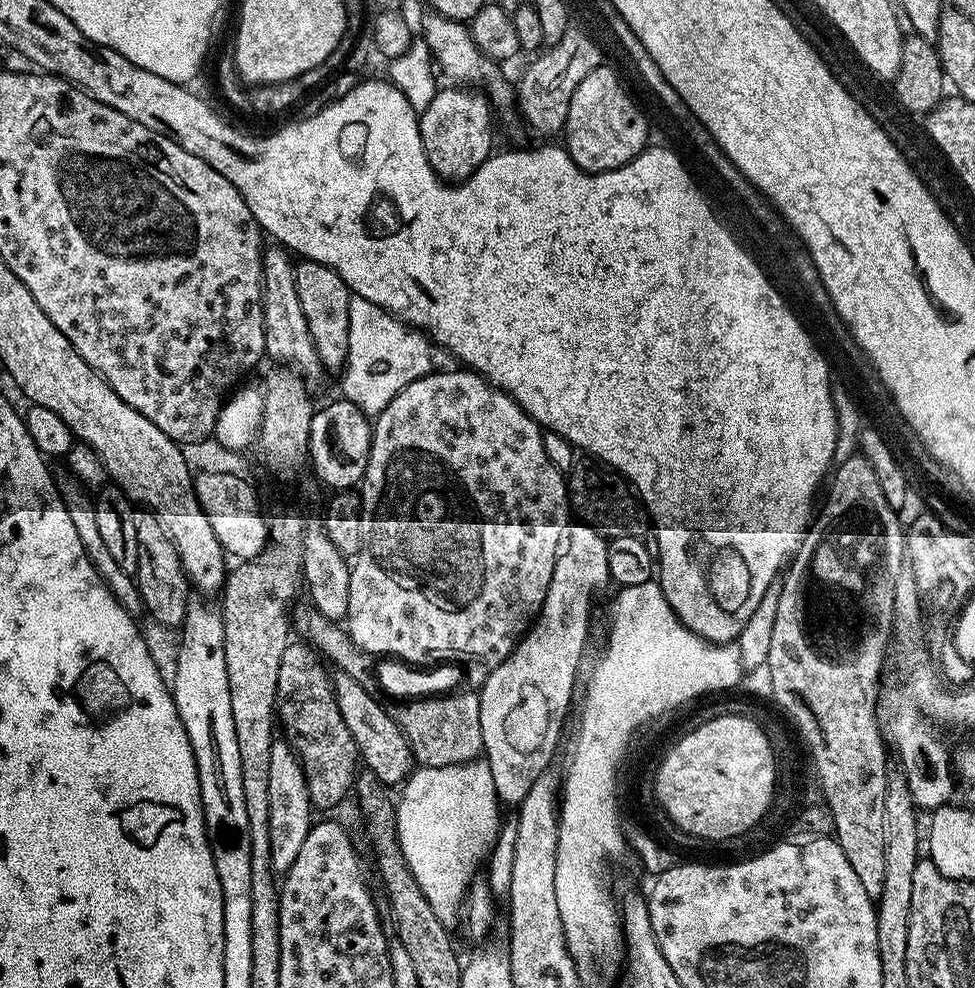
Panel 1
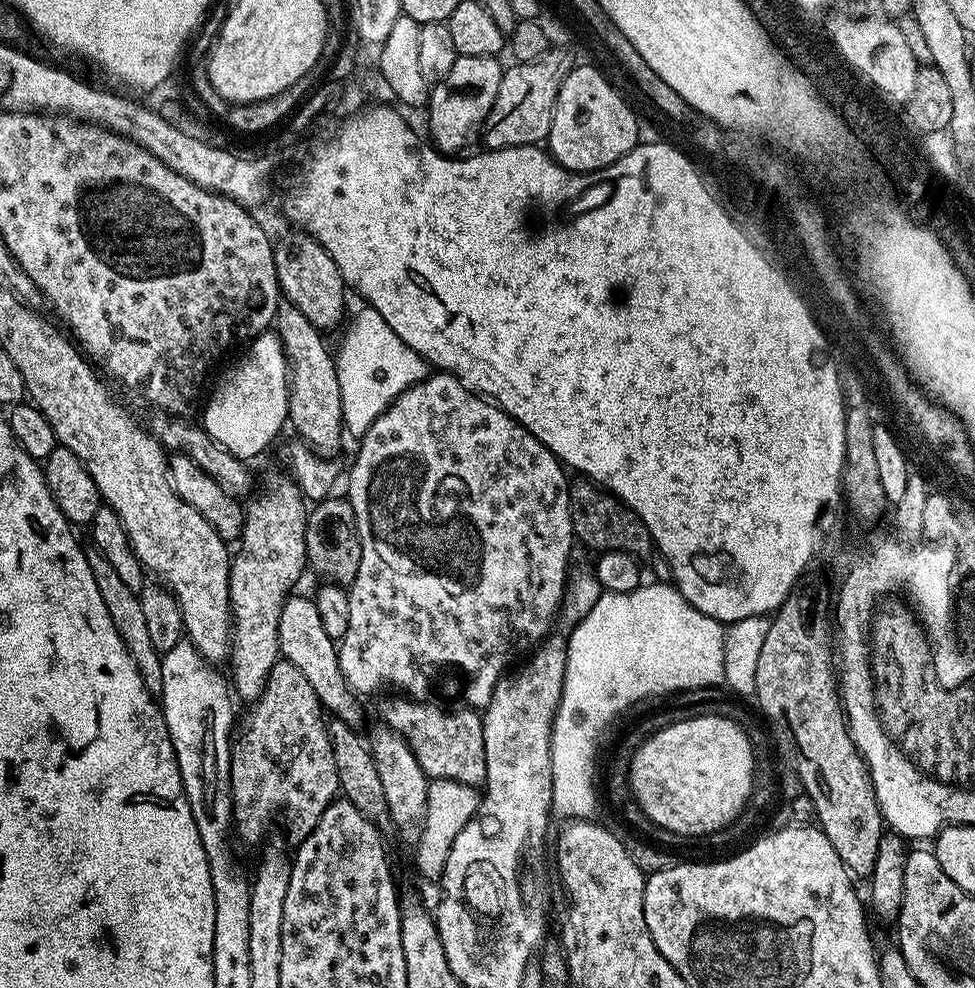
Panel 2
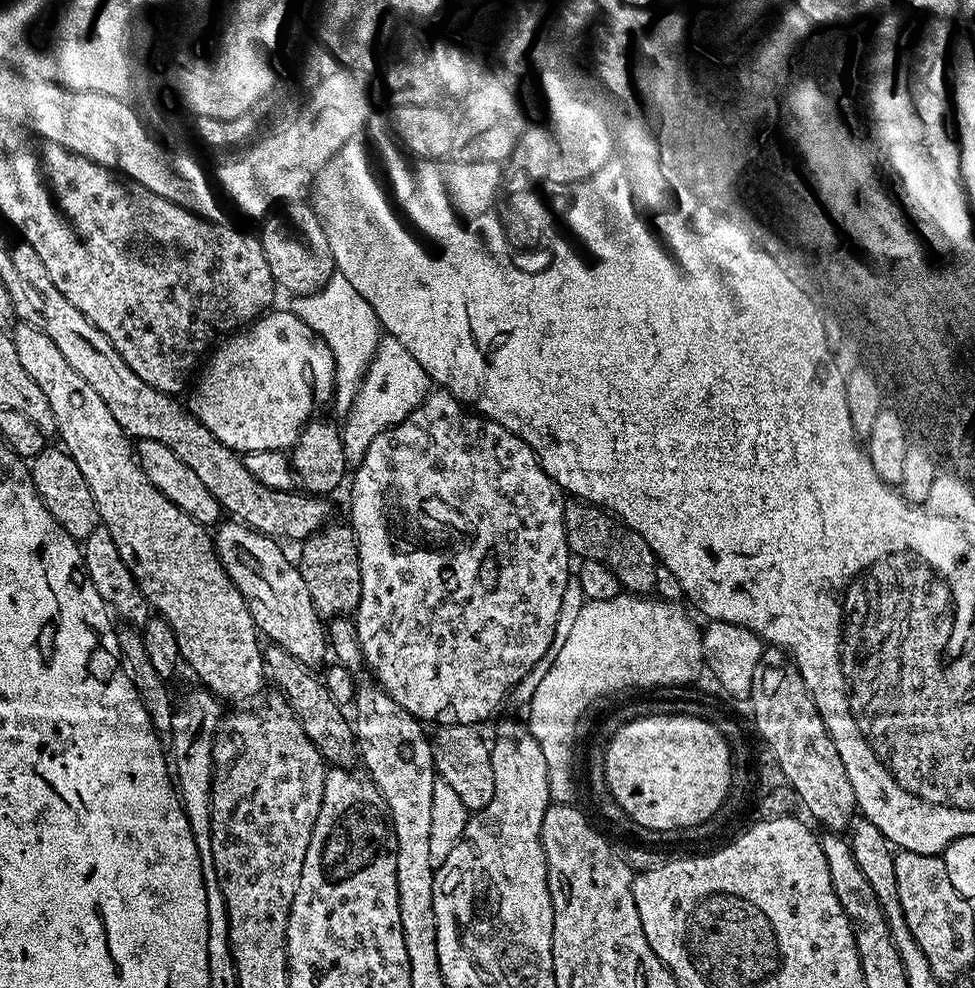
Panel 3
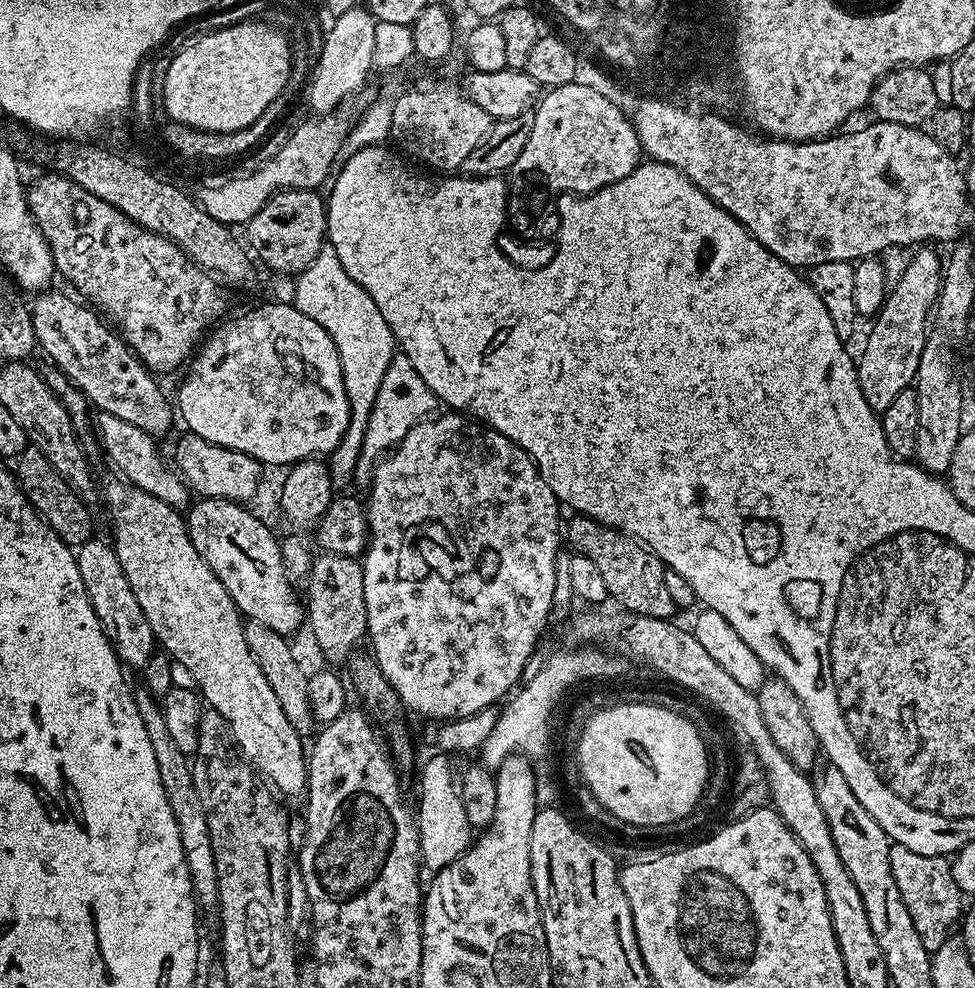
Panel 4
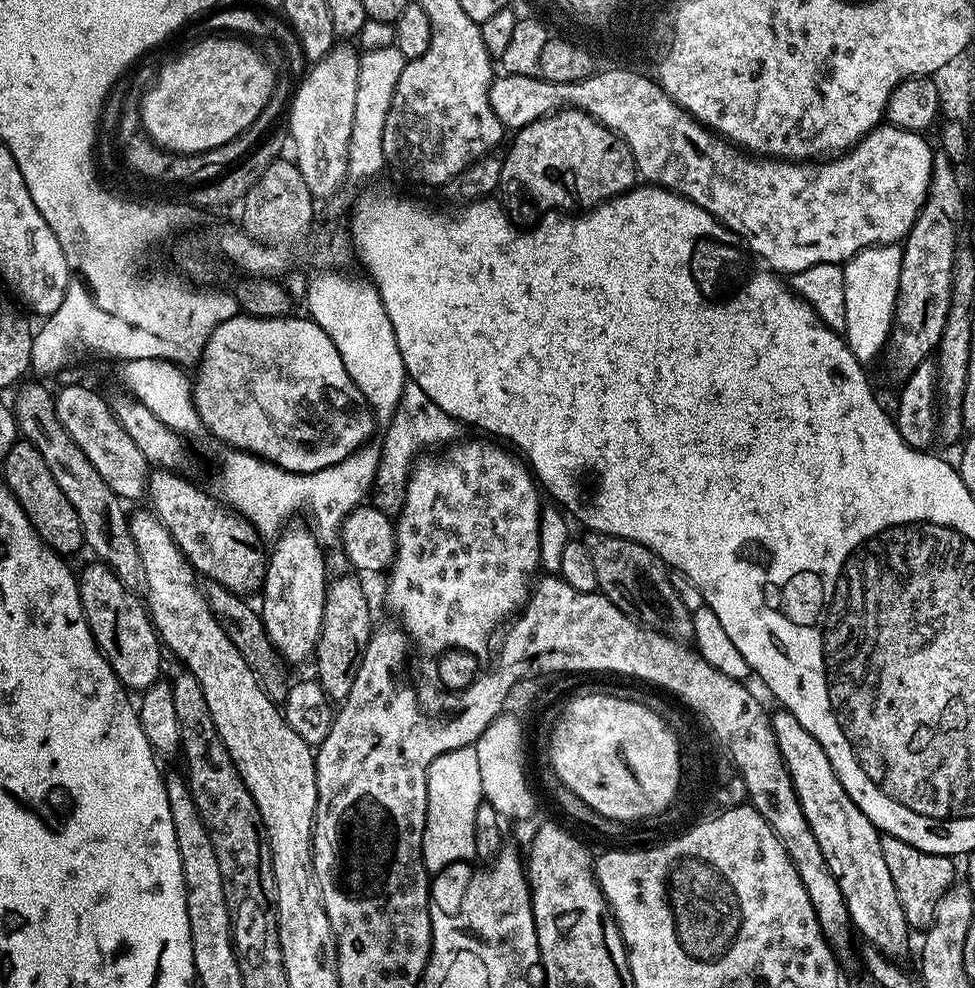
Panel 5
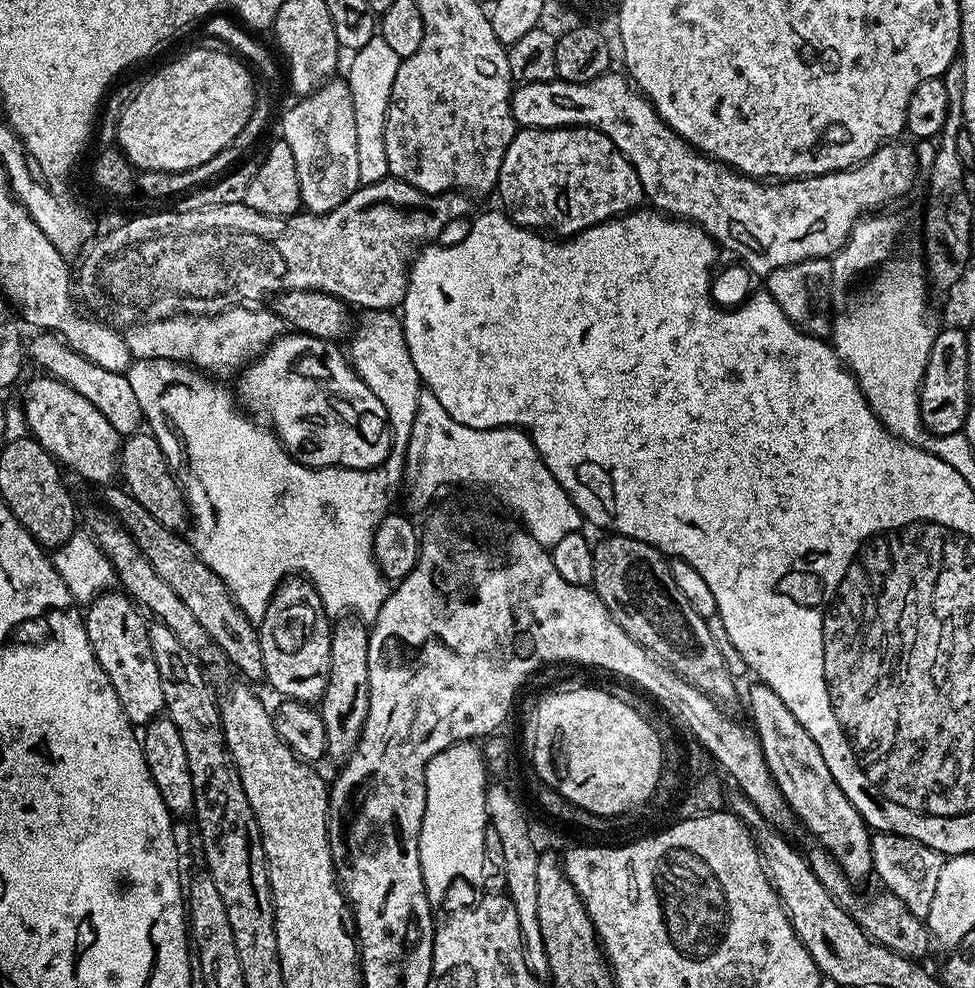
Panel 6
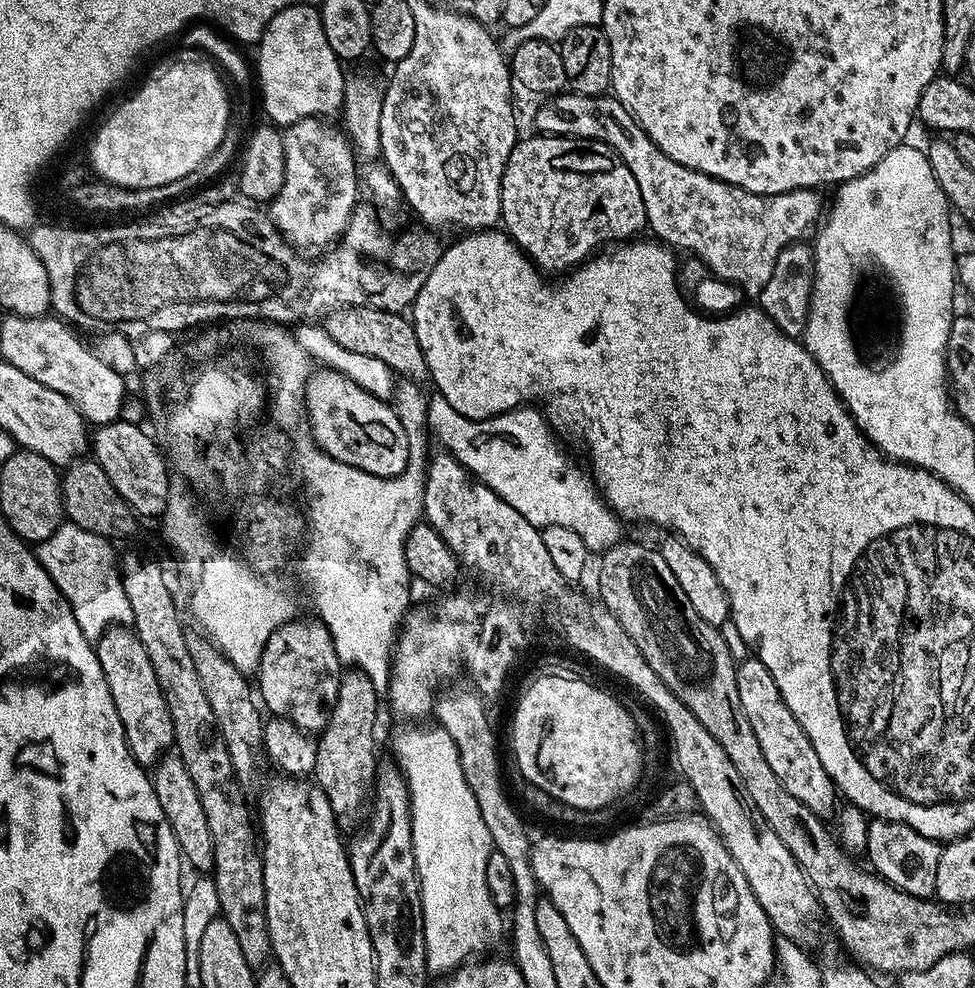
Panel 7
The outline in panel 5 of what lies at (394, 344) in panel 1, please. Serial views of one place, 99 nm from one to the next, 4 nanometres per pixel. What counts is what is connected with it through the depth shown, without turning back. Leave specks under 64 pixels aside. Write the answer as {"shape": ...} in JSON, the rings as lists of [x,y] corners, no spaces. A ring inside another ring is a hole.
{"shape":[[[411,382],[405,383],[402,398],[395,414],[390,417],[389,424],[392,425],[384,436],[384,453],[378,456],[375,491],[371,493],[370,504],[371,507],[382,510],[382,514],[395,518],[399,516],[404,505],[404,488],[418,457],[425,450],[436,450],[441,446],[451,445],[457,439],[455,436],[458,424],[450,414],[446,414],[446,410],[442,410],[442,406],[438,406],[438,402],[430,398],[430,394],[426,394],[426,390],[422,390],[422,386]]]}

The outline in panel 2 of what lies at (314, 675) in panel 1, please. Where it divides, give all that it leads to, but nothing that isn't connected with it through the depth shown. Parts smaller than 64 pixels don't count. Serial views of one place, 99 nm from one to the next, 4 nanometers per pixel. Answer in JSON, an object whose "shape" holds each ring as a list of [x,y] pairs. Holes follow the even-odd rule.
{"shape":[[[283,658],[270,670],[268,685],[251,708],[244,729],[239,729],[232,745],[230,786],[235,835],[259,845],[269,835],[268,827],[276,815],[284,812],[284,820],[296,838],[306,837],[340,792],[326,713],[302,670]]]}

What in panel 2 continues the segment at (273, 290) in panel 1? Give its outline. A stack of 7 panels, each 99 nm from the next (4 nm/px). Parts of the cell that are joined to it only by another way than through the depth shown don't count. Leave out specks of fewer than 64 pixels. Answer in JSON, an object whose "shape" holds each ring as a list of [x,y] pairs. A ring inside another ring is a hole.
{"shape":[[[287,302],[281,303],[276,312],[274,331],[280,337],[284,347],[284,357],[288,359],[288,371],[290,373],[290,391],[288,394],[288,418],[291,427],[296,427],[296,432],[301,441],[311,448],[318,456],[325,458],[335,457],[340,448],[340,435],[345,435],[346,429],[342,418],[342,390],[338,390],[338,370],[333,349],[324,345],[321,329],[312,325],[294,305]]]}

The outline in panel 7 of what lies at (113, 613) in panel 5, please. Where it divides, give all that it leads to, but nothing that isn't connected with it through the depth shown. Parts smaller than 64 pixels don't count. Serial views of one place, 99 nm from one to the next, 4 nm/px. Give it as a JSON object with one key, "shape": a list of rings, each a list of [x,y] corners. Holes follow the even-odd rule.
{"shape":[[[113,626],[105,630],[94,644],[96,657],[102,666],[106,686],[110,686],[110,698],[114,698],[114,710],[122,722],[128,753],[142,766],[154,766],[174,744],[174,730],[162,686],[158,686],[158,674],[146,654],[146,646],[128,626]]]}

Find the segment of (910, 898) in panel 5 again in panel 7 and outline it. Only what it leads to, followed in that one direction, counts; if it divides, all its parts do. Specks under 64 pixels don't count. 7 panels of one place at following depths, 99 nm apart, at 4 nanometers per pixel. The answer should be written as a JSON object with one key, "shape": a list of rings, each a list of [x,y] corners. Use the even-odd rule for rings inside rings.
{"shape":[[[873,819],[869,823],[866,834],[866,857],[868,856],[867,863],[871,871],[911,896],[923,900],[935,897],[940,849],[941,845],[937,841],[918,834],[918,830],[902,822]]]}

